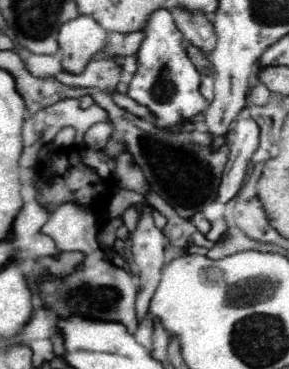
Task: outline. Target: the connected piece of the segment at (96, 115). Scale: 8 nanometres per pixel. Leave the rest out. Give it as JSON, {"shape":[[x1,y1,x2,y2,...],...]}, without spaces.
{"shape":[[61,99,61,101,57,101,57,103,49,105,49,107,33,113,33,115,23,123,23,155,21,155,21,165,23,165,23,167,35,167,37,161,39,161,39,159,37,159,37,157,39,157,39,149,41,149,43,145,51,143,51,141,55,139,55,135,57,135,59,129,63,129,63,127,67,127,67,125,75,127,77,133,79,133,79,137,75,139,75,143,81,145,83,133,85,133,91,125,95,125,95,123,99,123,99,121,109,121,107,111,105,111,103,107,99,107,97,103,93,103,91,107,83,109,81,103,79,103,79,99]]}

